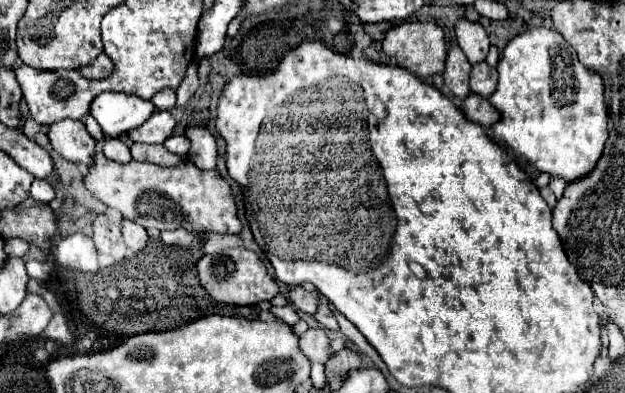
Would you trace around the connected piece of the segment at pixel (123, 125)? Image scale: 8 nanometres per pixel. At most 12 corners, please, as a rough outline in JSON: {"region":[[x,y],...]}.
{"region":[[105,92],[89,114],[119,138],[141,126],[153,104],[123,92]]}

